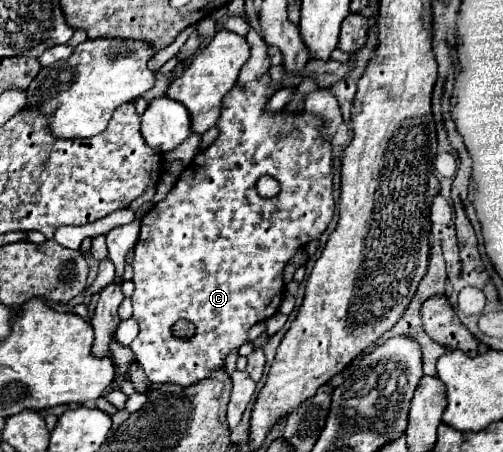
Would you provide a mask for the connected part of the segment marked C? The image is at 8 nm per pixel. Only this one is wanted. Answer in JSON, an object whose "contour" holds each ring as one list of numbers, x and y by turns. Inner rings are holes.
{"contour":[[260,80,244,88,234,86,222,102,222,114,216,124,220,136,210,148,192,158,168,196,142,218,132,262,132,282,136,286,132,294,132,318,138,322,140,334,130,348,152,384,174,382,188,386,206,378,214,368,224,366,226,354,246,342,248,328,278,310,284,296,282,270,286,262,304,244,318,238,334,216,332,146,318,132,322,122,302,112,264,112,266,100,278,88,276,82,262,84],[264,174,280,182,278,196,258,196,256,180],[178,320,192,322,196,326,194,336,174,336,172,326]]}

